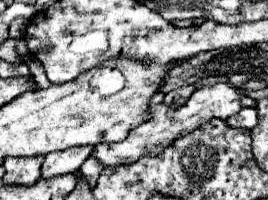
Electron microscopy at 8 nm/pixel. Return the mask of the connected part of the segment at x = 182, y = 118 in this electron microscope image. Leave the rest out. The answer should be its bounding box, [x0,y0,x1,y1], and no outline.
[92,82,244,166]

